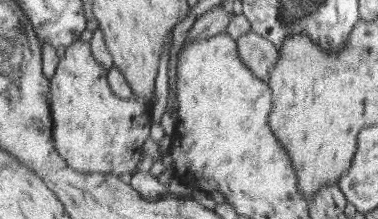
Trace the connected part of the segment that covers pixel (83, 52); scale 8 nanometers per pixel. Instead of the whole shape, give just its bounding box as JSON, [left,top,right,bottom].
[51,40,147,173]

